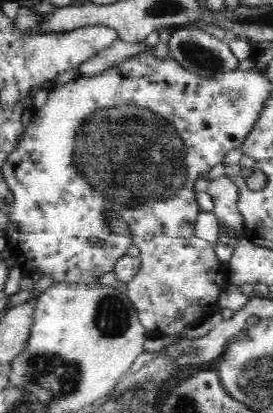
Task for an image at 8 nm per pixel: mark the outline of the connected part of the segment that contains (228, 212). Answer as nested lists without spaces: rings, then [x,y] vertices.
[[[226,175],[212,179],[205,192],[213,200],[212,213],[219,223],[228,232],[240,234],[242,232],[243,217],[238,211],[236,202],[238,199],[238,186]]]

